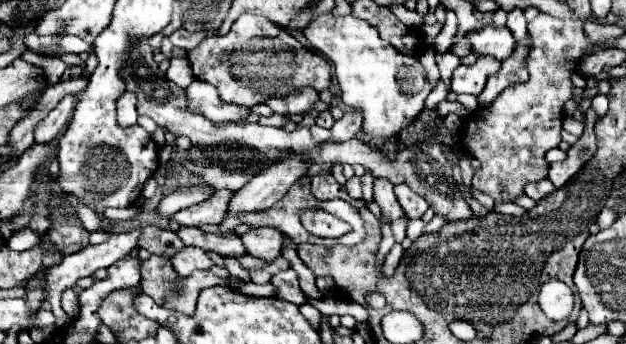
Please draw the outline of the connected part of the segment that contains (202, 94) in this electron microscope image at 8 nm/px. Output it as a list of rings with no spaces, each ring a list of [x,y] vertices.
[[[201,80],[191,82],[191,86],[185,88],[185,98],[187,98],[187,108],[193,114],[201,114],[211,122],[221,122],[221,120],[237,122],[247,116],[247,108],[221,102],[215,86],[211,86],[209,82]]]

